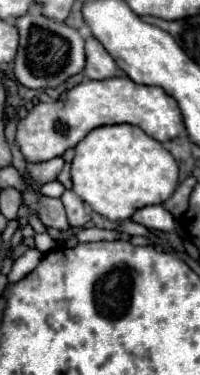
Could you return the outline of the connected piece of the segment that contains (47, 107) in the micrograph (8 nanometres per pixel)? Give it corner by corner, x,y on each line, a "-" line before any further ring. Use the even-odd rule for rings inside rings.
112,77
104,81
80,83
64,93
60,101
36,105
28,117
18,123
16,141
30,163
40,163
62,155
68,147
76,147
92,129
116,123
136,125
160,143
172,141
184,131
180,107
164,89
136,85
128,77

